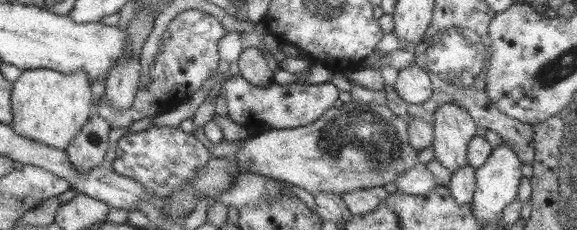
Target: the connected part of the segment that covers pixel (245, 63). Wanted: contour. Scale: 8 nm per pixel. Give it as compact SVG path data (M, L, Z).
M249 47L243 49L236 60L238 75L249 84L263 88L273 82L273 73L267 67L263 53L259 49Z

